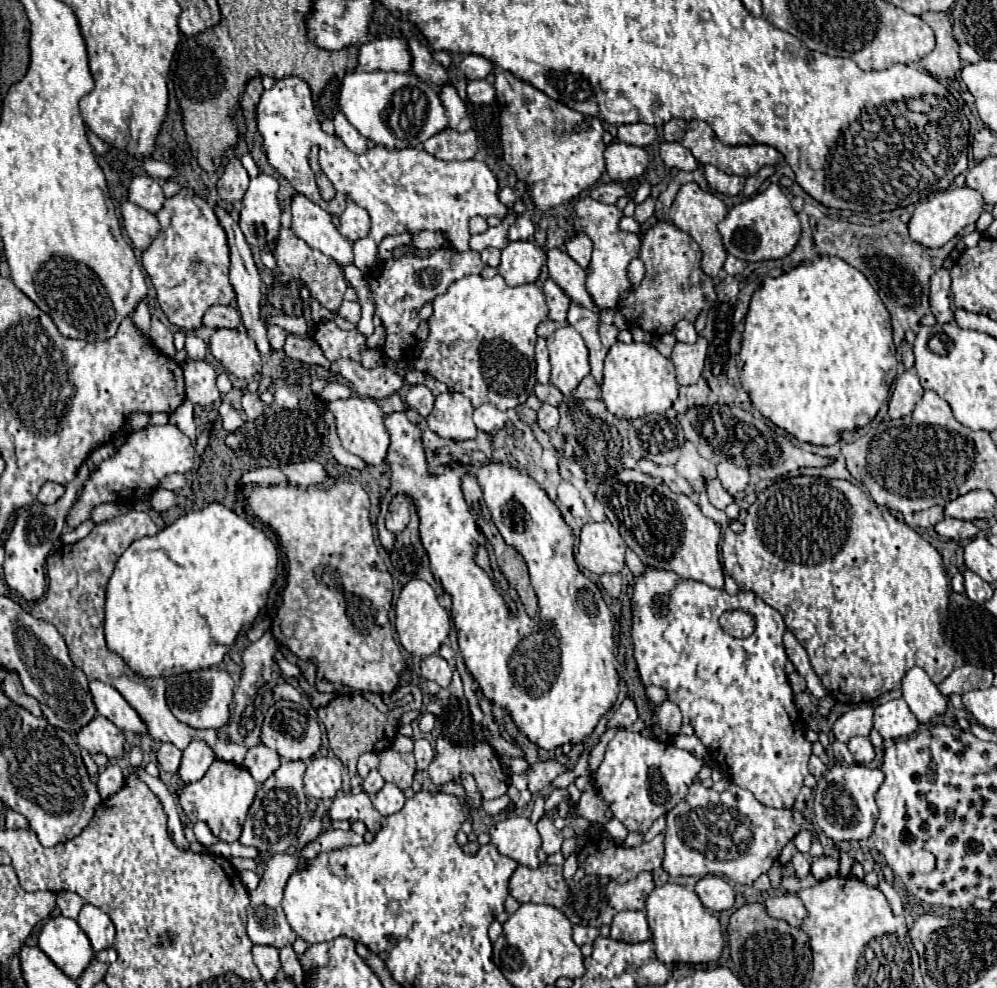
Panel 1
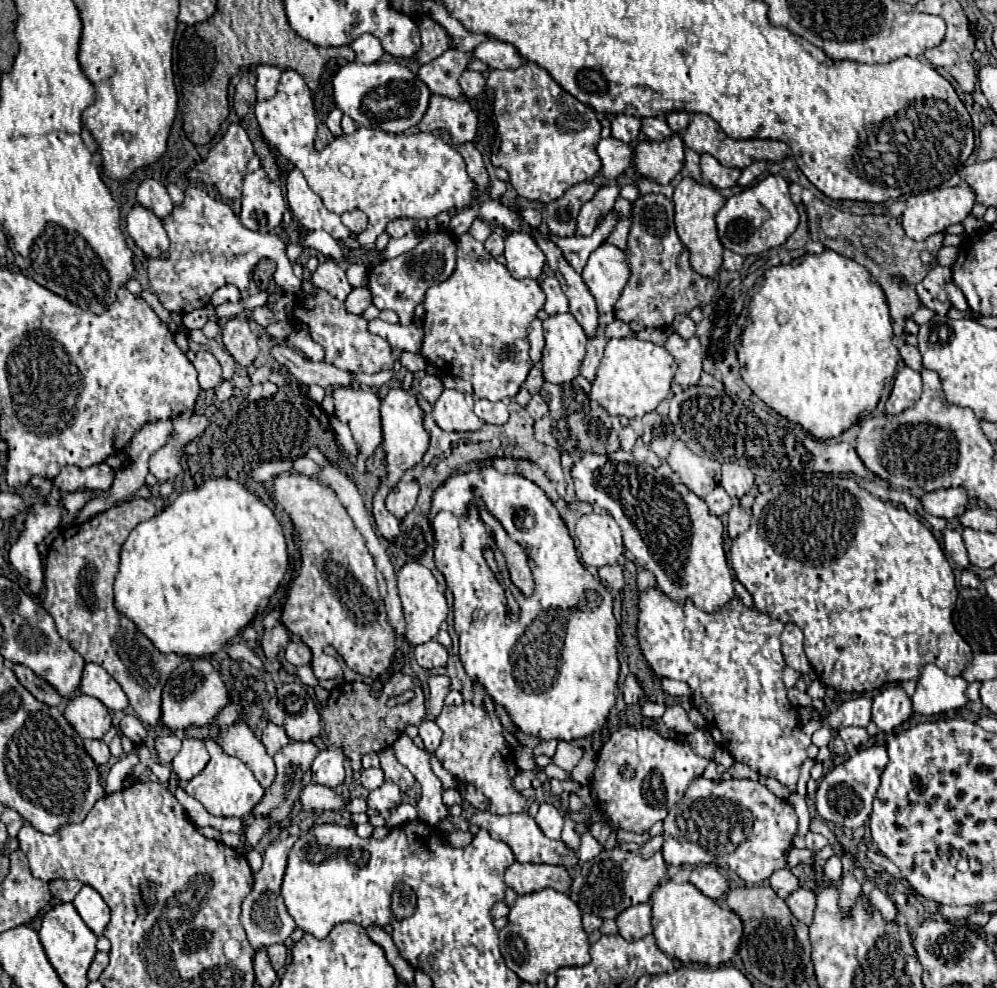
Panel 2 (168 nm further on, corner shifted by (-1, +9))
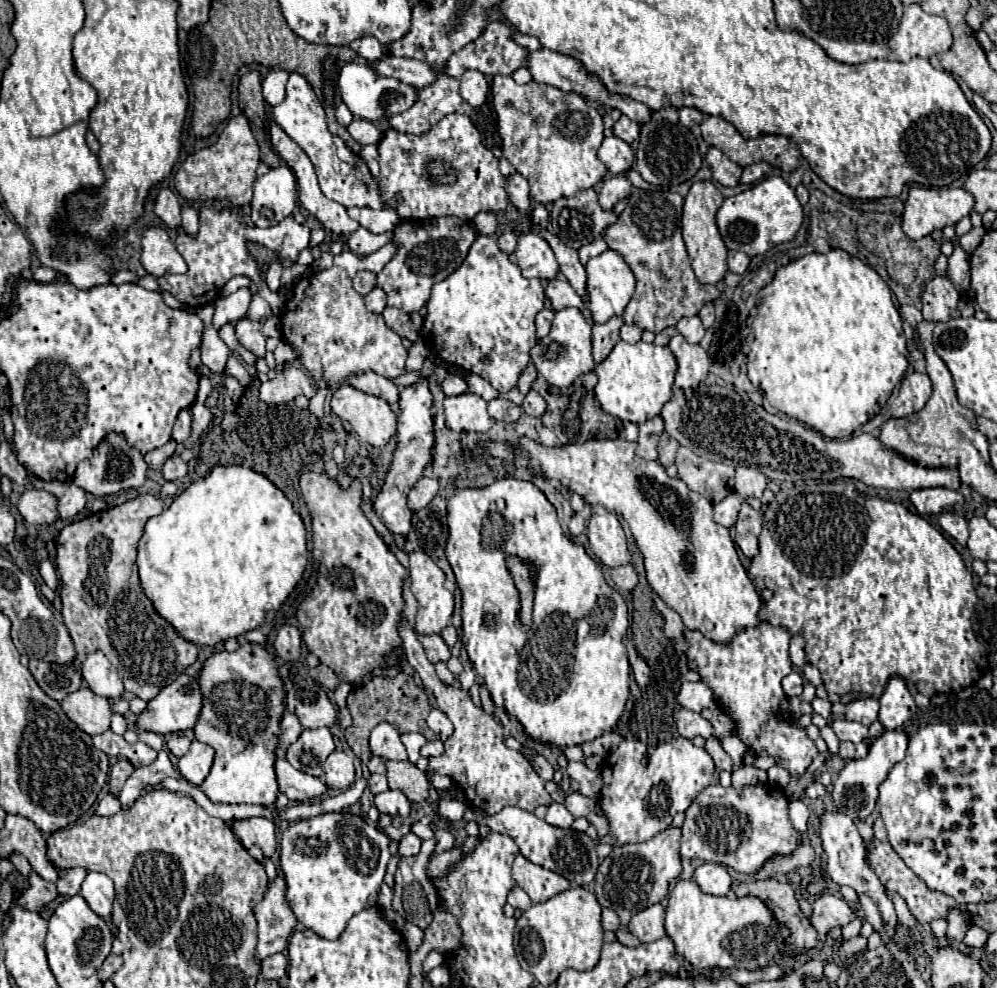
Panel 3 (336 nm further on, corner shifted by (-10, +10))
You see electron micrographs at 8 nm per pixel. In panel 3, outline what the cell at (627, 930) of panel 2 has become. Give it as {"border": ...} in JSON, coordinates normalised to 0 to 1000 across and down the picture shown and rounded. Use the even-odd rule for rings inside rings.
{"border":[[[655,915],[643,923],[639,923],[633,933],[631,933],[631,943],[641,951],[641,953],[655,953],[667,947],[665,939],[665,929],[667,921],[663,915]]]}

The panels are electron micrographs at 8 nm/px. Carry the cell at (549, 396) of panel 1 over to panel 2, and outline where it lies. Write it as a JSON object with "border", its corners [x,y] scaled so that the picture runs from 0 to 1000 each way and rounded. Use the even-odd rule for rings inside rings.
{"border":[[[534,371],[532,373],[532,378],[530,378],[530,382],[528,382],[528,386],[526,386],[526,392],[534,398],[534,400],[538,400],[540,396],[542,396],[542,390],[546,388],[546,382],[544,382],[544,378],[542,378],[542,371]]]}

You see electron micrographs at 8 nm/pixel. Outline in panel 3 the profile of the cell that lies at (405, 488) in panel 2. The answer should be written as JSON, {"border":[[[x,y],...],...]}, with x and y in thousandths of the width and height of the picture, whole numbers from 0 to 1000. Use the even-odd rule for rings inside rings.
{"border":[[[428,482],[420,484],[408,502],[408,512],[414,518],[426,514],[438,502],[438,496],[440,496],[440,488],[436,484],[428,484]]]}

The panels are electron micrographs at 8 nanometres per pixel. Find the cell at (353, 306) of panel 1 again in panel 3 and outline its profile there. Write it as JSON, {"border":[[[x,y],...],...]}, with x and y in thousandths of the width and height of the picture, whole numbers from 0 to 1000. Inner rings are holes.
{"border":[[[374,291],[368,300],[366,300],[366,312],[374,318],[382,318],[386,312],[386,296],[382,291]]]}

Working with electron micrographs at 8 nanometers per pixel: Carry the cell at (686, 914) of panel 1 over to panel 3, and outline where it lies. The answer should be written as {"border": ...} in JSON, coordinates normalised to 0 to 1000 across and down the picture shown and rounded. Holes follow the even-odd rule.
{"border":[[[681,891],[671,905],[669,927],[667,927],[667,943],[675,951],[679,966],[685,968],[697,982],[715,982],[715,980],[761,980],[767,978],[771,972],[781,968],[785,951],[789,949],[789,939],[783,939],[775,933],[773,921],[755,907],[739,909],[739,907],[713,907],[703,903],[697,891]]]}

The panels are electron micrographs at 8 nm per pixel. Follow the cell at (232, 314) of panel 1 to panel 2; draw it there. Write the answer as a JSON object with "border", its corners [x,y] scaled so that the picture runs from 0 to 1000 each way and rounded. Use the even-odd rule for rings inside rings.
{"border":[[[225,288],[225,290],[221,290],[219,295],[215,295],[215,299],[213,299],[213,309],[223,309],[223,307],[227,307],[227,305],[231,305],[231,307],[239,307],[239,305],[241,305],[241,295],[239,295],[239,290],[235,290],[235,288]]]}

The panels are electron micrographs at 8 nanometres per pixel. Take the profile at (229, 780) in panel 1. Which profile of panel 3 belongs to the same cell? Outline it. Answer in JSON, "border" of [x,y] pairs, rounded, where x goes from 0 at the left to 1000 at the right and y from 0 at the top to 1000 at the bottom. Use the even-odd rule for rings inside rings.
{"border":[[[242,652],[238,660],[214,662],[200,680],[204,719],[196,735],[196,747],[216,759],[216,771],[200,796],[212,812],[272,816],[278,808],[274,779],[276,753],[284,715],[284,692],[274,664],[262,652]]]}

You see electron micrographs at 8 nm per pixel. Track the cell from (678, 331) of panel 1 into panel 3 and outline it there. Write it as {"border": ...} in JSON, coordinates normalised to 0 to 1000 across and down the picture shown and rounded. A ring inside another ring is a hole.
{"border":[[[701,320],[683,322],[681,328],[679,328],[679,334],[681,334],[681,336],[687,340],[687,344],[693,346],[693,348],[701,348],[703,342],[707,340],[707,332],[705,332]]]}

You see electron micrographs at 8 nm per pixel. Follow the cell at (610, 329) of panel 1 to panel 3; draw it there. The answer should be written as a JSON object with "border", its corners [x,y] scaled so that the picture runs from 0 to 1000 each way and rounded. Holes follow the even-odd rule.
{"border":[[[625,328],[623,330],[623,344],[627,344],[627,346],[641,346],[643,344],[643,332],[641,330],[631,330],[631,328]]]}

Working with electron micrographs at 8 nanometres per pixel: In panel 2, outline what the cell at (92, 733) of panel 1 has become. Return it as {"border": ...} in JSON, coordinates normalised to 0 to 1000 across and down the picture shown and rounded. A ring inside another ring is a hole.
{"border":[[[82,701],[66,712],[64,726],[82,748],[102,748],[112,734],[110,720],[98,707]]]}

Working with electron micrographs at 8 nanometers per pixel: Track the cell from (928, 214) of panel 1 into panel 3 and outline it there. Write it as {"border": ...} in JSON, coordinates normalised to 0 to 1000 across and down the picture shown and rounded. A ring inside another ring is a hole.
{"border":[[[916,188],[912,194],[912,200],[908,204],[906,215],[906,235],[914,243],[922,243],[926,239],[932,239],[936,233],[946,233],[948,229],[958,229],[966,219],[972,219],[976,213],[976,198],[968,194],[968,190],[926,190]]]}

